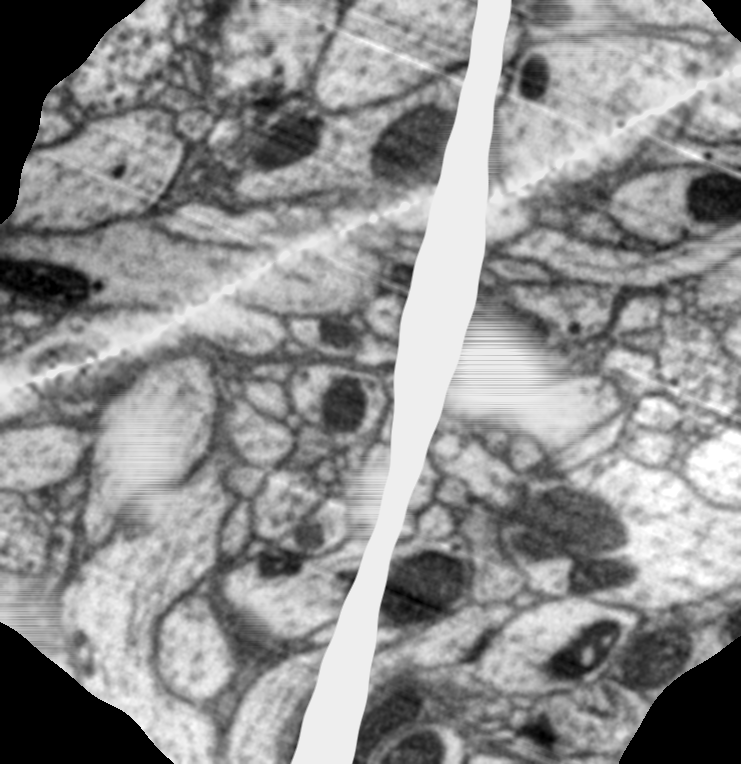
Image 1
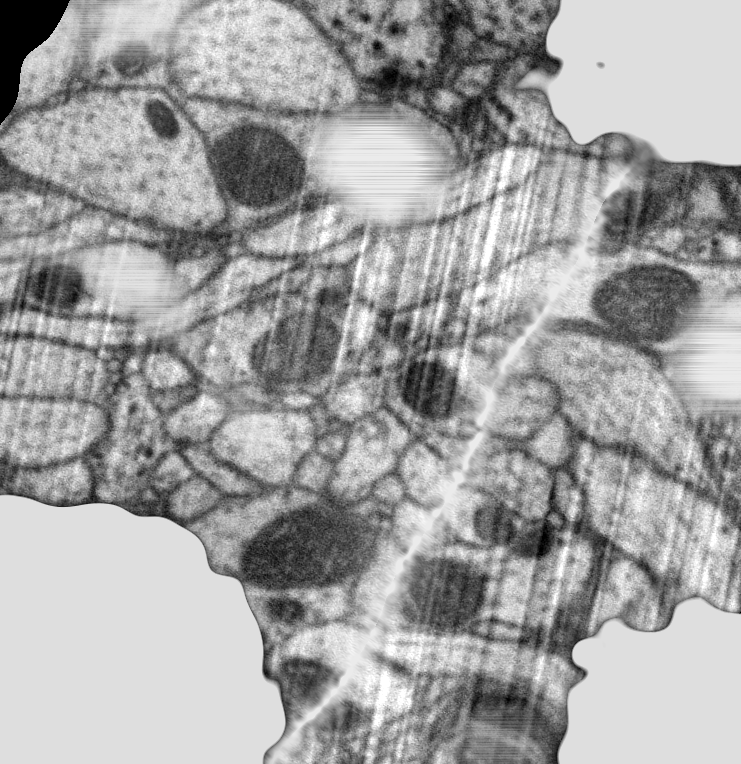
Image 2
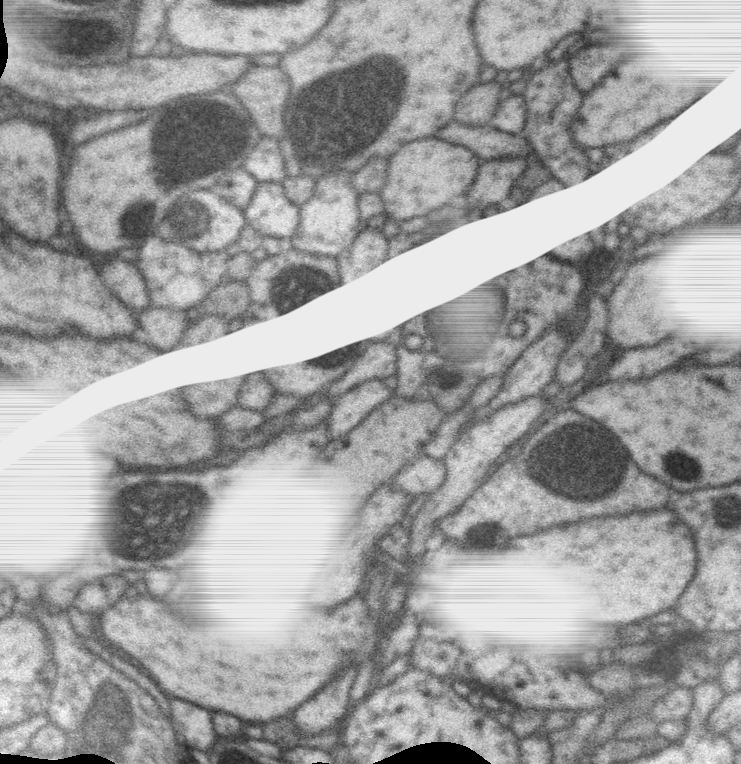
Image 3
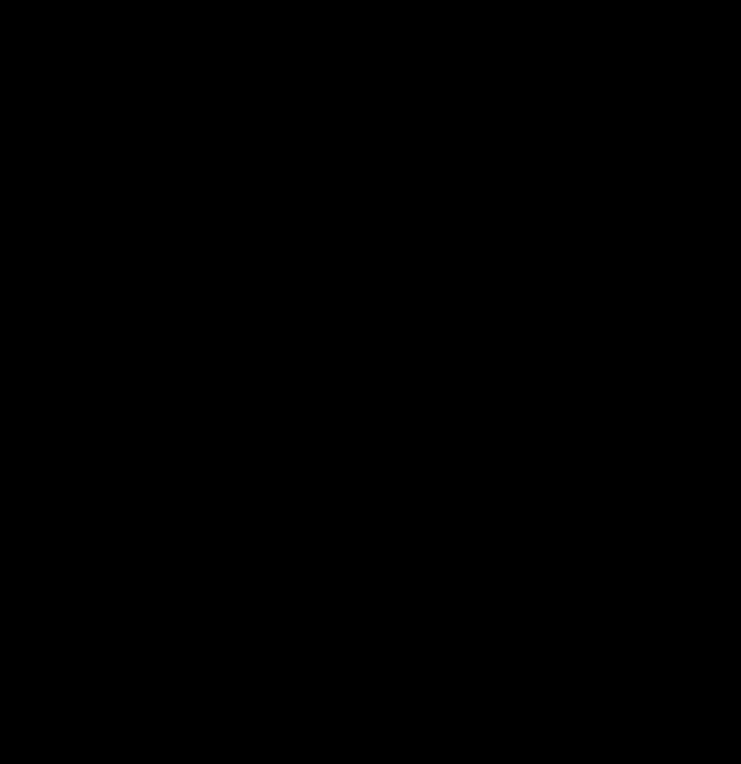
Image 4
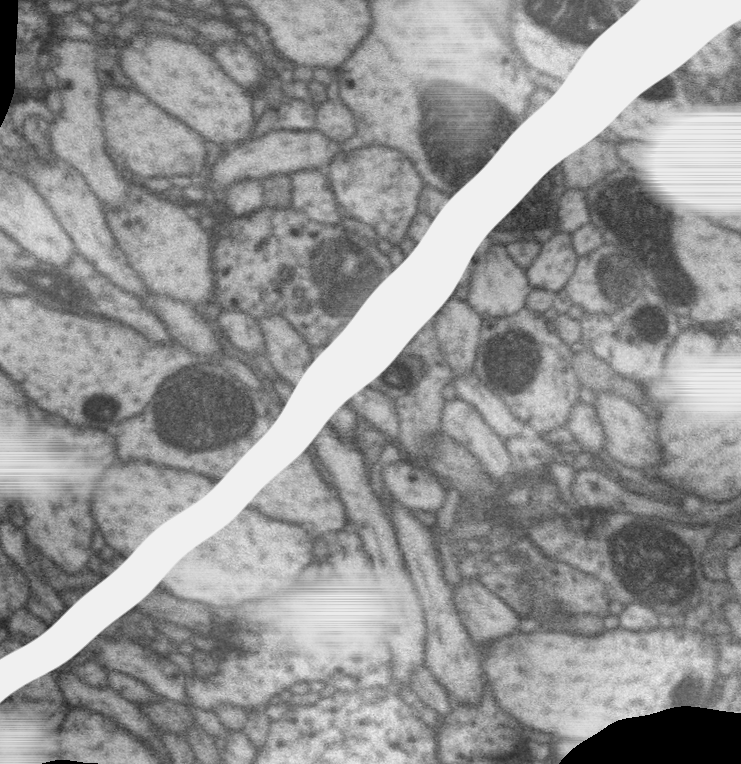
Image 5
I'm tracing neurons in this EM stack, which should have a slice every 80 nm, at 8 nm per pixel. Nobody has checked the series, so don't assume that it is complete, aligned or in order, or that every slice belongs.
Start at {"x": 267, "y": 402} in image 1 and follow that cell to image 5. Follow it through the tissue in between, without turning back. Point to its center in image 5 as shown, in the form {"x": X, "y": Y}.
{"x": 584, "y": 422}

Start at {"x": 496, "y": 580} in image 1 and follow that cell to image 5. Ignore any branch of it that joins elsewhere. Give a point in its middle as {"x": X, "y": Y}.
{"x": 588, "y": 160}

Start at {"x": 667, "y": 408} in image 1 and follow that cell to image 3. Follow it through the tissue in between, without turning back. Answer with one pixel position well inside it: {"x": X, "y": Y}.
{"x": 509, "y": 117}

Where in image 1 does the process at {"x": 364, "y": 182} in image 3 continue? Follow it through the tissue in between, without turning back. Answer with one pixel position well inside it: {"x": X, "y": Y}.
{"x": 523, "y": 454}

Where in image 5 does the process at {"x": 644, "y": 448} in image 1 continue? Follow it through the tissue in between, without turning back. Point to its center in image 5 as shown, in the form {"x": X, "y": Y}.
{"x": 333, "y": 121}

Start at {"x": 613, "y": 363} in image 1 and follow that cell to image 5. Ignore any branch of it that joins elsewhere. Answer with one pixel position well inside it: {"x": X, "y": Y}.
{"x": 311, "y": 191}

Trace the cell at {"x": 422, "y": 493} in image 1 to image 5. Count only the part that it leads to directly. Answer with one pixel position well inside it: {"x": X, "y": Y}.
{"x": 552, "y": 270}

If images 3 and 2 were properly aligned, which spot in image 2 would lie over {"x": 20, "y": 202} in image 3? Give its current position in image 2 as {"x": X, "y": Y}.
{"x": 638, "y": 603}

